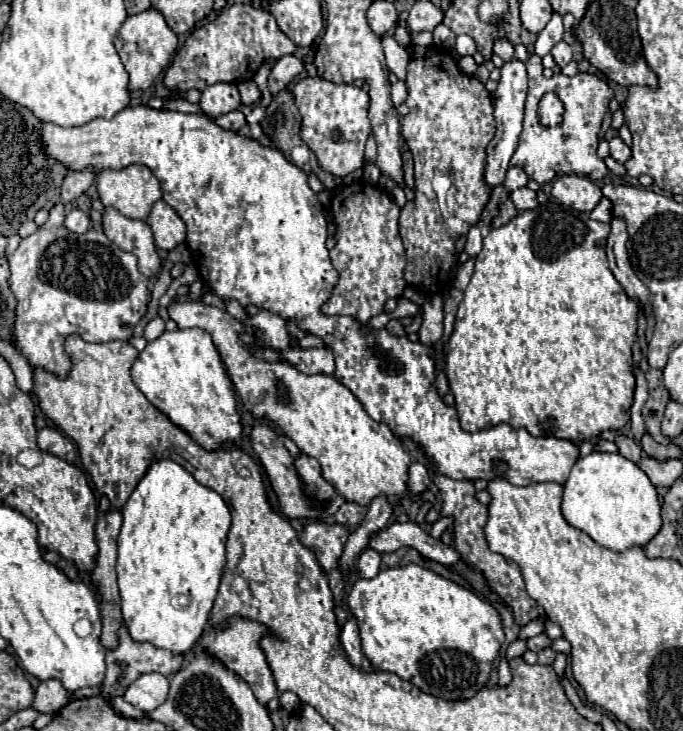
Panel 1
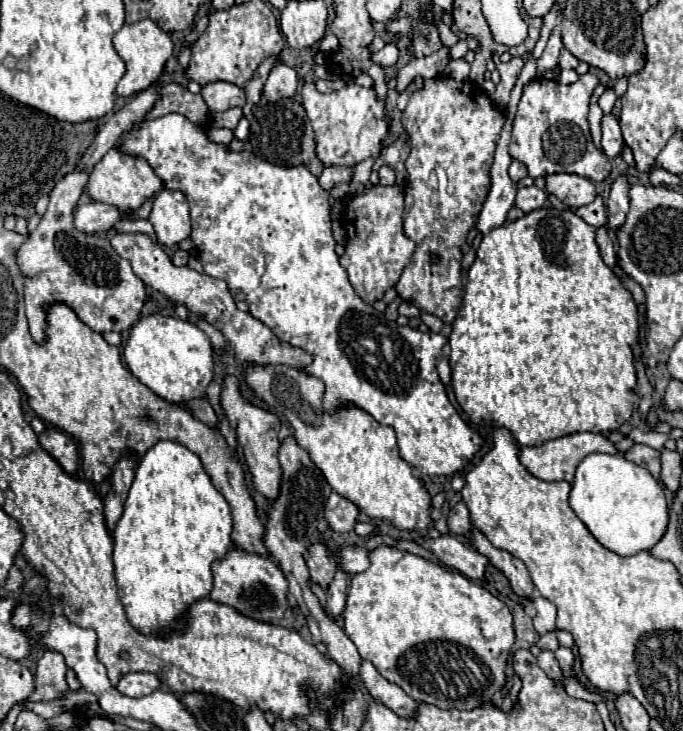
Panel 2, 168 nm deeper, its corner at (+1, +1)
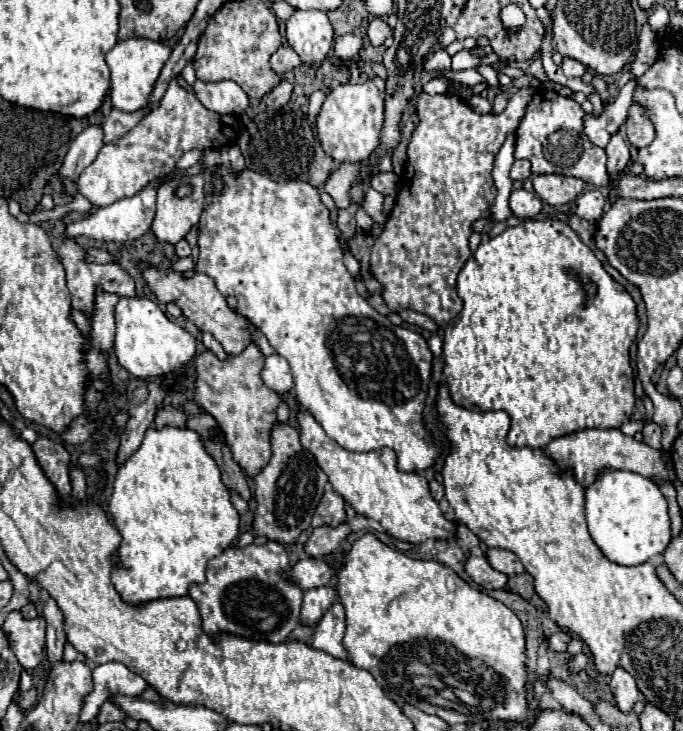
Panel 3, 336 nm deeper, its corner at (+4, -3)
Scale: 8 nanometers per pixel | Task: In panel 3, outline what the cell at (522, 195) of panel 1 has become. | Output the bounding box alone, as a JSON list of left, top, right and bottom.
[510,190,542,218]

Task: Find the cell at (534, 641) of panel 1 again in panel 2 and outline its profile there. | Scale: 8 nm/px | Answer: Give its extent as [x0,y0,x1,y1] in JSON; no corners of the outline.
[537,632,559,650]

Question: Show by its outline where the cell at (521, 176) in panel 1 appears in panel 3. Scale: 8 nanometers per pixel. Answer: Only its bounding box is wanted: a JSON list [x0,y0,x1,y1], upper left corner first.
[510,160,530,180]

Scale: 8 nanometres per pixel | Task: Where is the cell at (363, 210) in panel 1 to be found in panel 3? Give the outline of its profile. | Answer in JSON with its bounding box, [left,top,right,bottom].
[362,188,386,236]

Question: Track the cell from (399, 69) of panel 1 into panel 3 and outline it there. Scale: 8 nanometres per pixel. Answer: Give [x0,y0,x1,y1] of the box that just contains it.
[334,34,362,58]

